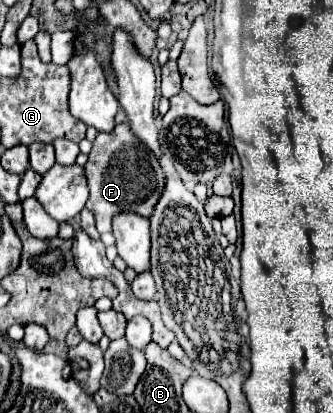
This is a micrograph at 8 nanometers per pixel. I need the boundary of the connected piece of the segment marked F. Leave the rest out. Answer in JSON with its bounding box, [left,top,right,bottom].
[85,123,163,231]

